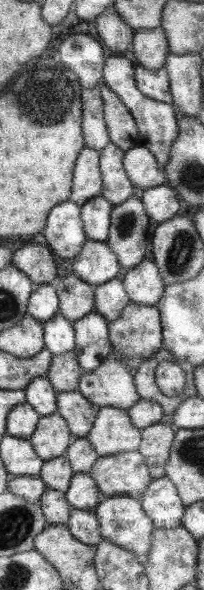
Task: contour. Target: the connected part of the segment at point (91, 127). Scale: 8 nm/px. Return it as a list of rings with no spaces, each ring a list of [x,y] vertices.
[[[96,86],[90,90],[86,88],[83,90],[83,111],[84,120],[82,127],[84,131],[86,148],[102,152],[106,145],[111,144],[111,137],[110,131],[107,129],[106,114],[104,112],[104,101],[99,86]]]

